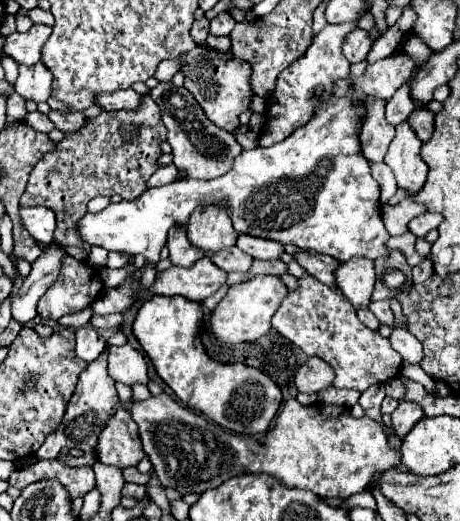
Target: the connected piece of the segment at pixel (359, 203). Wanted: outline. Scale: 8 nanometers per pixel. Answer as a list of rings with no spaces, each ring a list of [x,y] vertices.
[[[397,49],[395,53],[367,65],[365,73],[359,79],[351,79],[349,75],[345,79],[335,81],[331,97],[323,105],[319,105],[319,109],[313,113],[307,125],[295,129],[291,137],[283,139],[281,143],[269,149],[255,147],[251,151],[243,151],[239,157],[235,157],[235,165],[223,177],[211,181],[179,179],[169,185],[149,189],[133,201],[111,203],[109,207],[105,207],[95,215],[85,213],[77,223],[77,233],[87,245],[99,245],[107,251],[143,255],[147,261],[159,263],[159,253],[165,247],[167,233],[173,225],[185,227],[191,211],[197,205],[223,203],[225,207],[231,209],[231,219],[237,233],[265,237],[279,243],[291,243],[297,245],[299,249],[313,249],[317,253],[331,255],[337,261],[349,261],[355,255],[363,255],[369,259],[385,257],[389,253],[389,249],[385,247],[389,233],[383,227],[379,215],[379,185],[371,177],[369,161],[361,155],[359,133],[367,115],[365,99],[367,97],[377,97],[383,101],[391,99],[393,93],[411,79],[413,69],[415,61],[403,49]]]

